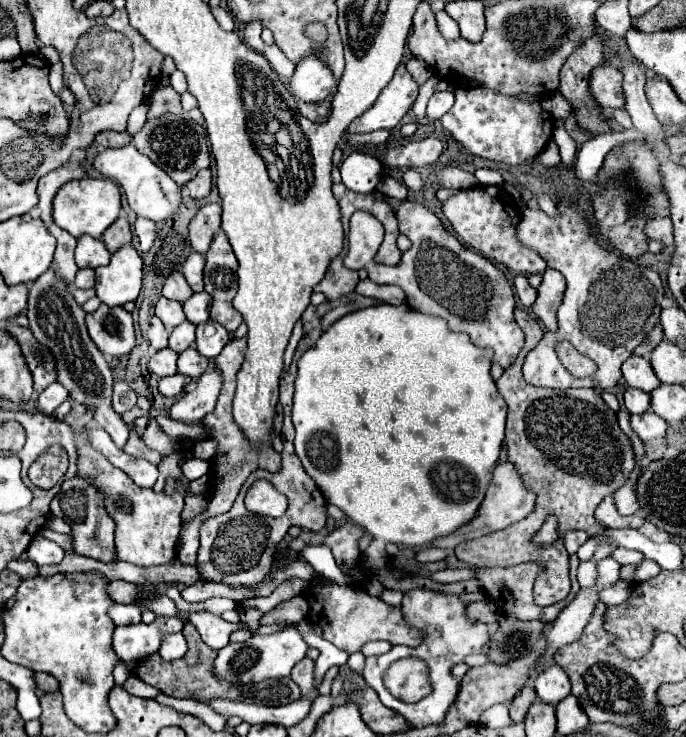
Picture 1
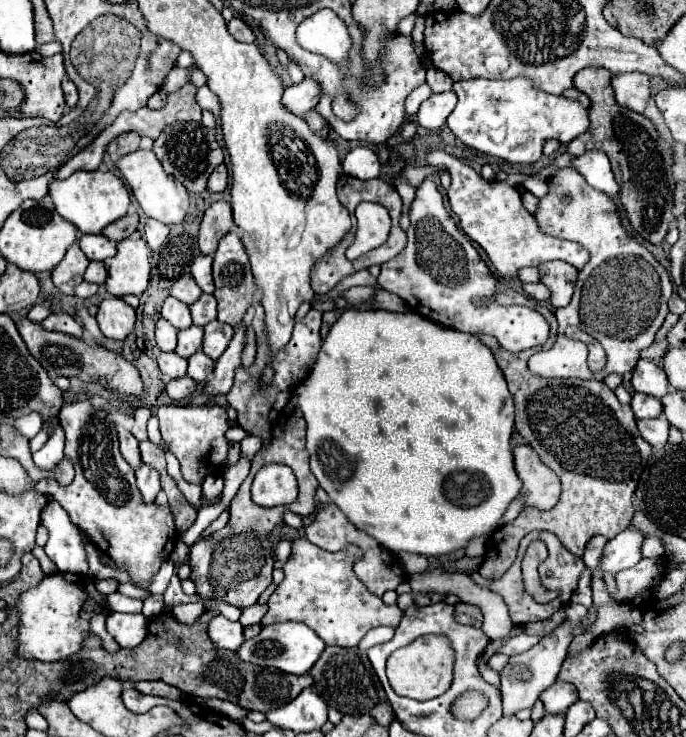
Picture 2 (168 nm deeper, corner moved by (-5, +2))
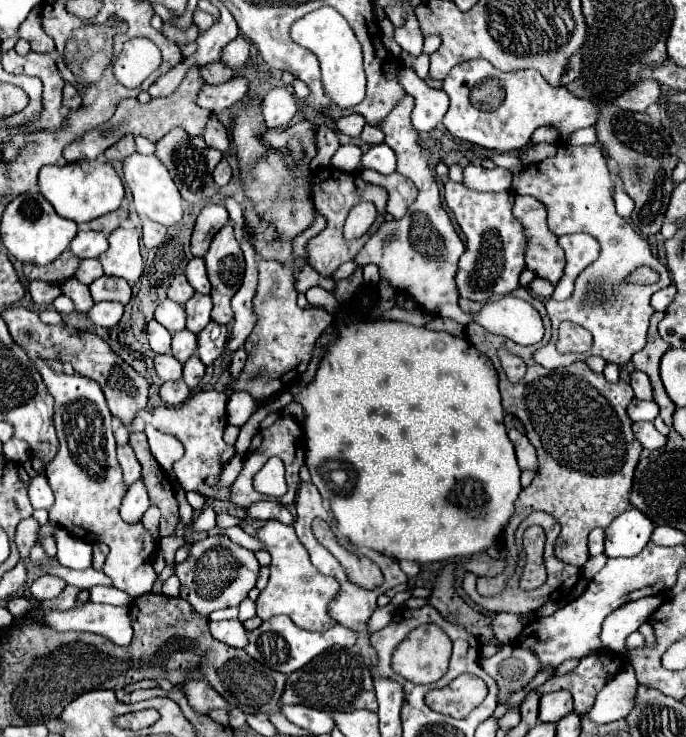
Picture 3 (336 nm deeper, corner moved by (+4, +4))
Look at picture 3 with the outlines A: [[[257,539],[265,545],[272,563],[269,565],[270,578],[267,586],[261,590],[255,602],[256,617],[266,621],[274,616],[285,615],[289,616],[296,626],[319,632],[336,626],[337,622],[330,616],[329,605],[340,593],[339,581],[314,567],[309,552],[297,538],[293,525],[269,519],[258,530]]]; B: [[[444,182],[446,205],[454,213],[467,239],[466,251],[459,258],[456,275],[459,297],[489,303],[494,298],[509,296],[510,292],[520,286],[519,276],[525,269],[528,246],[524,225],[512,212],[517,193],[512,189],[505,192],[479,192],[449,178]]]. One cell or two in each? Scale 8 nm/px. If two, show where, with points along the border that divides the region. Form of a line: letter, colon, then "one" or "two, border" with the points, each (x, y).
A: one
B: one

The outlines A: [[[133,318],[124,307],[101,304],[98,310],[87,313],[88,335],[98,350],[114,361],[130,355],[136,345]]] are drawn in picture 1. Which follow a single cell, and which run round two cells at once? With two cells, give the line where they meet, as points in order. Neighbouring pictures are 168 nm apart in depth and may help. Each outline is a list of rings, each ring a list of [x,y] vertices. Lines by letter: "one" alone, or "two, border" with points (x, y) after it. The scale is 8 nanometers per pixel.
A: one

